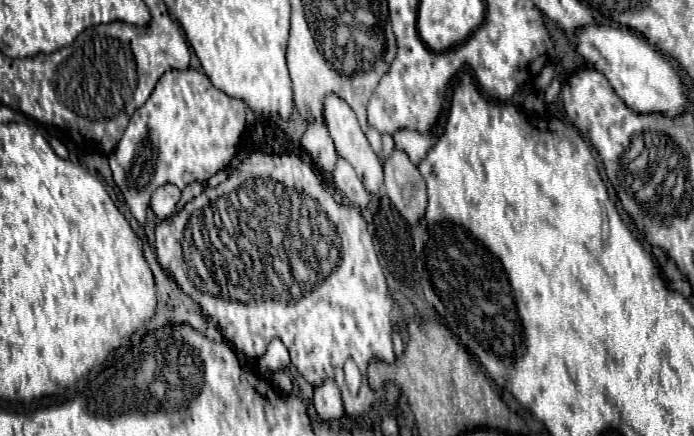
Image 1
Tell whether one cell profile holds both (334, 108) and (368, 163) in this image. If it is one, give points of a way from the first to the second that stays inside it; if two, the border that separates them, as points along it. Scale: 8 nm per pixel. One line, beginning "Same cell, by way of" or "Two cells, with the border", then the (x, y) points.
Same cell, by way of (356, 155)

